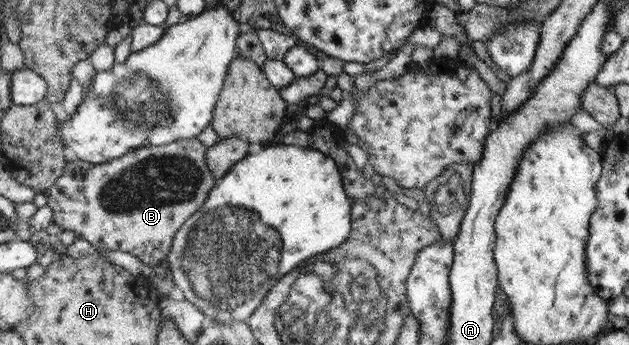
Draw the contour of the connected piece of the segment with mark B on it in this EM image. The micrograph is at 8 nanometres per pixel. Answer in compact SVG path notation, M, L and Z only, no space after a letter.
M197 138L183 139L173 141L171 144L150 146L147 148L133 148L126 155L116 158L115 160L108 161L103 164L94 165L82 161L78 158L71 158L66 162L62 175L54 182L54 185L48 189L46 193L47 205L53 209L53 223L58 224L63 230L72 231L77 234L80 239L89 241L96 250L117 250L128 251L132 253L147 266L154 267L162 265L166 257L170 255L174 237L176 232L182 224L190 219L192 215L203 208L206 204L207 197L215 184L215 177L212 175L208 164L206 163L207 147L204 146Z

